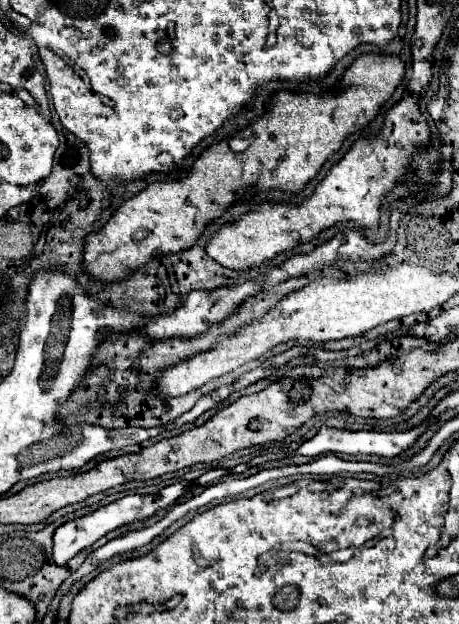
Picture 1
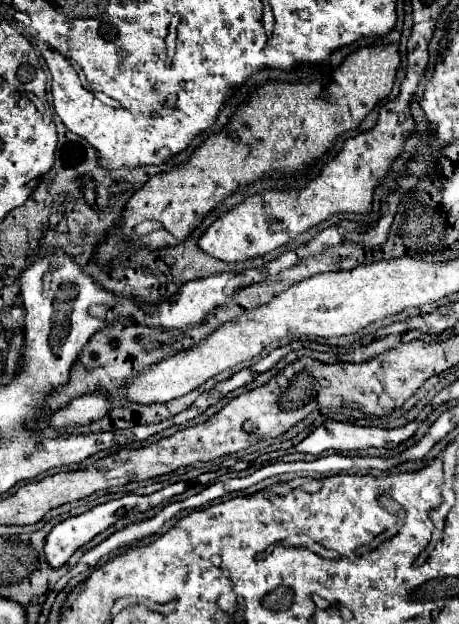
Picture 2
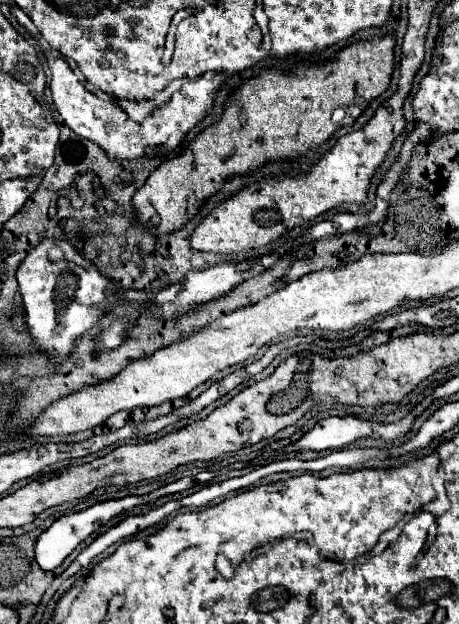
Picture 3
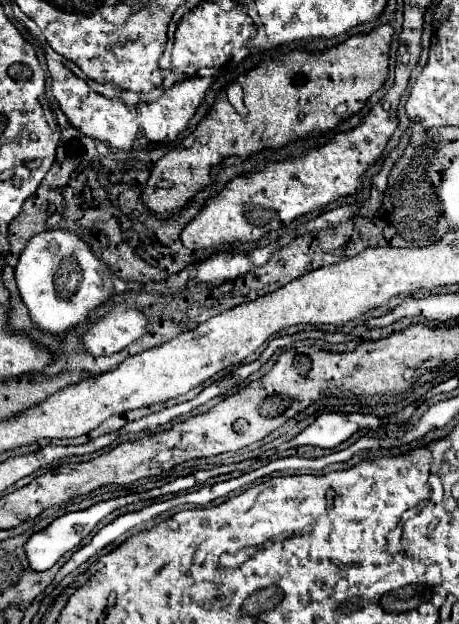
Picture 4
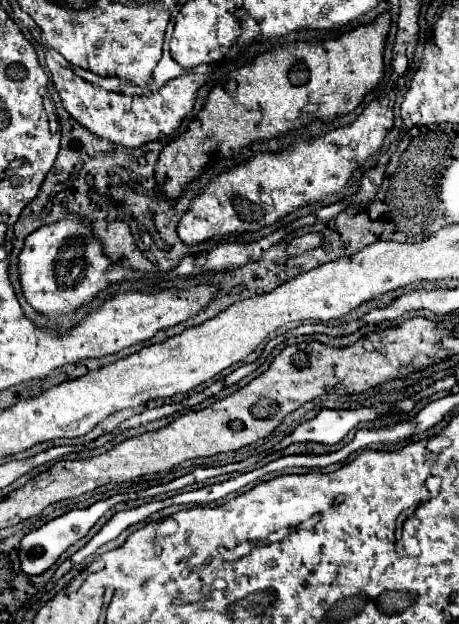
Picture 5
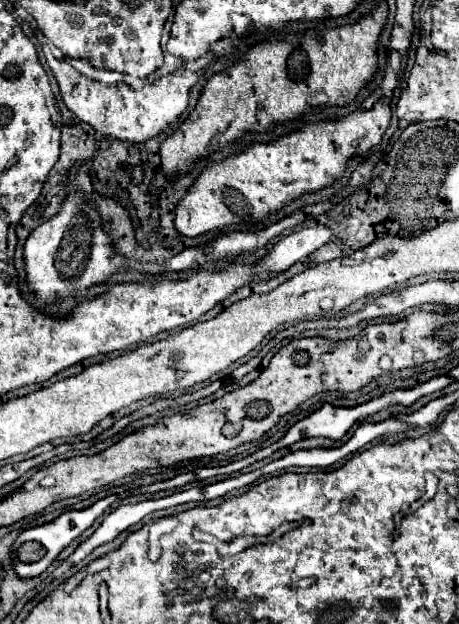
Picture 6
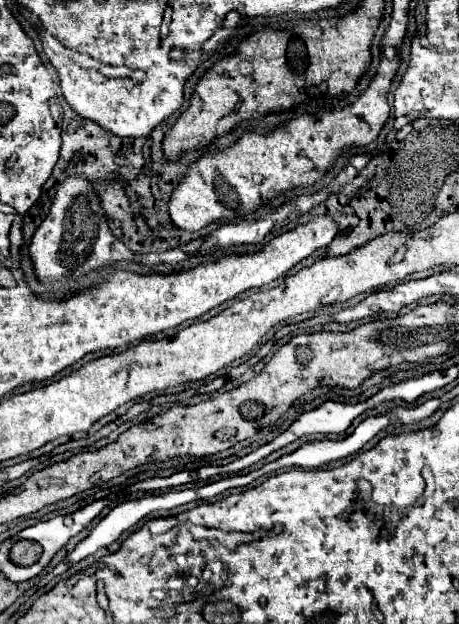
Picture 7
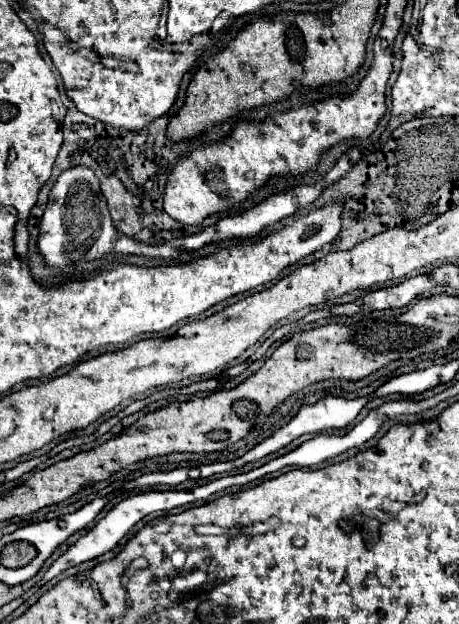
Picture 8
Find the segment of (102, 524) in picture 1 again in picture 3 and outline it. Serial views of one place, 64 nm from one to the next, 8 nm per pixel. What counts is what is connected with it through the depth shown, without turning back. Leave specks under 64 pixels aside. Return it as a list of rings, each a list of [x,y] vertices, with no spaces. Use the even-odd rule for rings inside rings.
[[[183,477],[182,479],[158,488],[154,490],[154,492],[150,492],[150,494],[146,494],[146,496],[136,496],[130,495],[126,496],[126,498],[120,498],[120,500],[108,500],[108,502],[100,502],[100,504],[94,504],[94,506],[90,506],[90,508],[86,508],[86,510],[82,510],[82,512],[74,512],[74,514],[66,514],[66,516],[60,516],[46,532],[42,532],[38,538],[36,538],[36,542],[34,542],[34,552],[36,552],[36,562],[38,562],[38,566],[42,568],[42,570],[54,570],[54,568],[58,568],[60,564],[62,564],[62,560],[80,544],[80,542],[84,542],[92,532],[96,532],[100,526],[104,526],[106,522],[108,522],[108,518],[112,518],[112,516],[118,516],[118,514],[122,514],[124,510],[130,510],[130,508],[134,508],[134,506],[138,506],[138,504],[148,504],[148,502],[154,502],[163,496],[180,493],[195,484],[195,480],[192,477]]]

